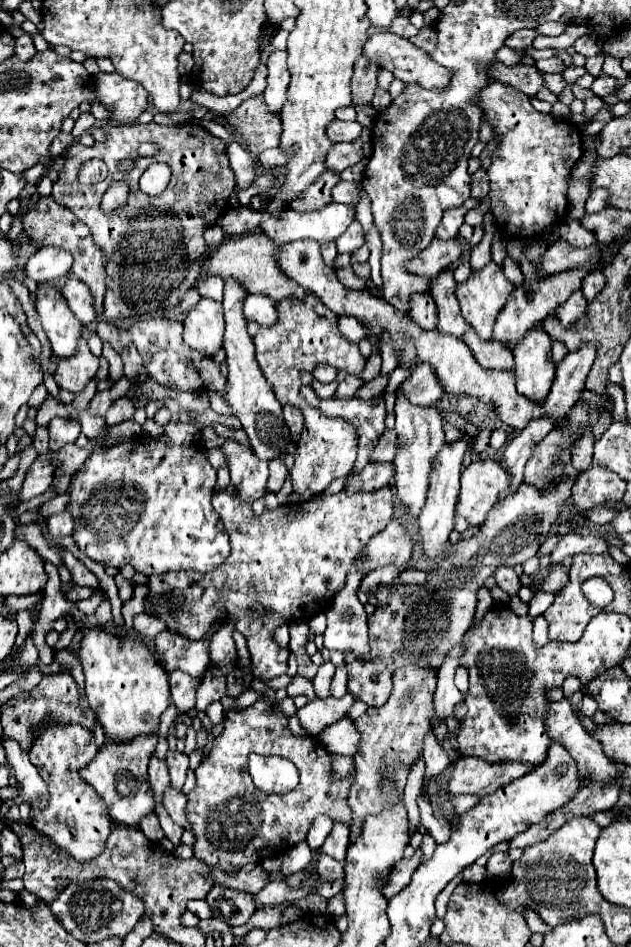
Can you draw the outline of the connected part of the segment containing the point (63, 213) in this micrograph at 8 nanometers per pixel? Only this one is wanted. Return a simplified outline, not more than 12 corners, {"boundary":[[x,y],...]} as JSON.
{"boundary":[[51,197],[23,215],[37,247],[73,255],[71,271],[91,289],[101,317],[105,257],[87,225]]}

